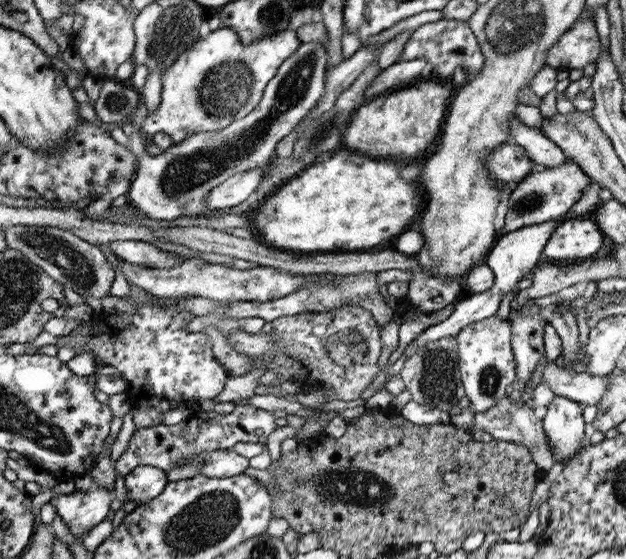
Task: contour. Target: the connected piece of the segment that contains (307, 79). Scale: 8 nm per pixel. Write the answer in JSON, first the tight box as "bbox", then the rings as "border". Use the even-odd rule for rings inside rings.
{"bbox":[128,41,328,221],"border":[[[317,41],[301,43],[281,66],[267,85],[259,107],[229,127],[217,131],[197,133],[187,140],[173,143],[164,153],[151,157],[145,150],[142,123],[148,113],[144,102],[138,104],[133,118],[135,132],[129,137],[131,152],[139,162],[137,176],[130,183],[128,203],[141,216],[157,221],[189,218],[207,218],[210,210],[206,202],[214,188],[229,177],[264,167],[276,154],[275,145],[289,135],[295,126],[317,105],[325,93],[325,76],[328,70],[327,50]]]}

